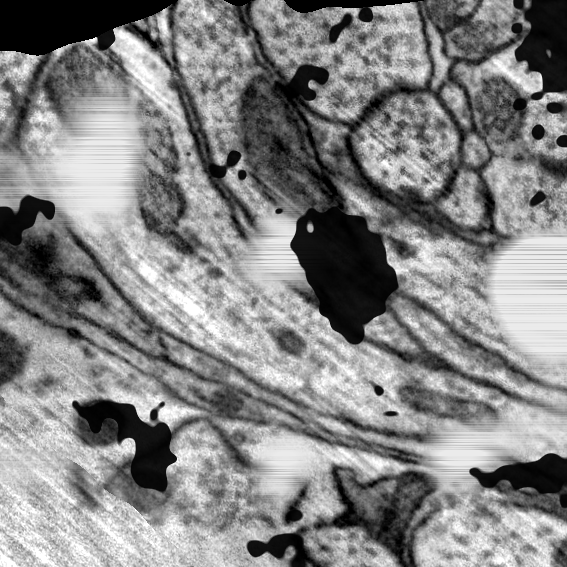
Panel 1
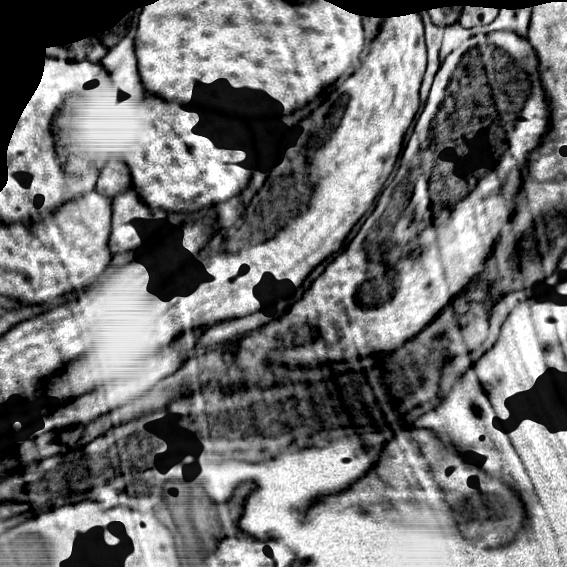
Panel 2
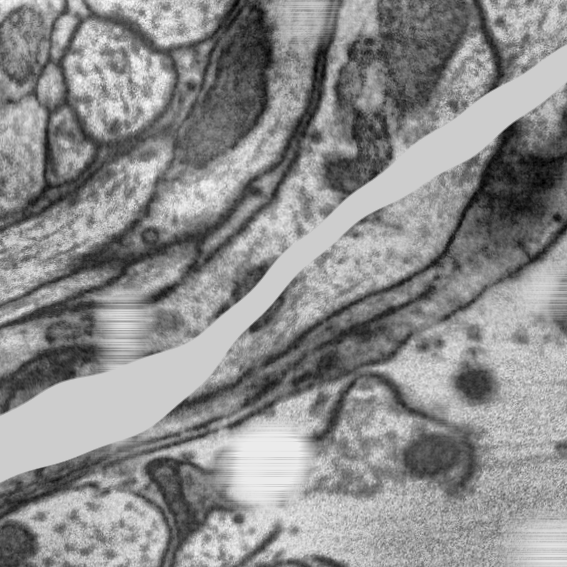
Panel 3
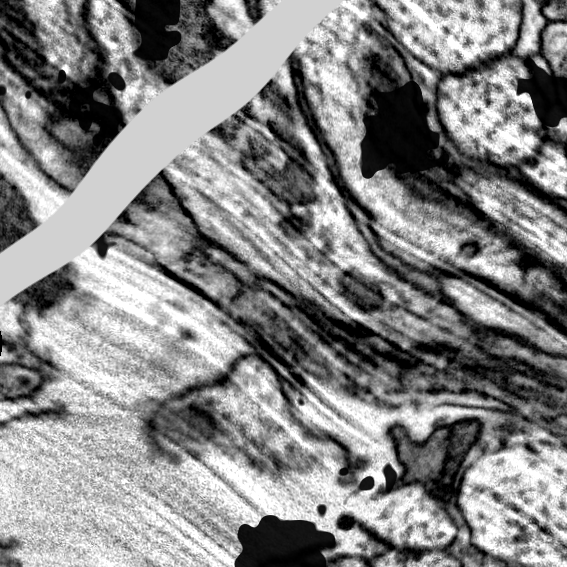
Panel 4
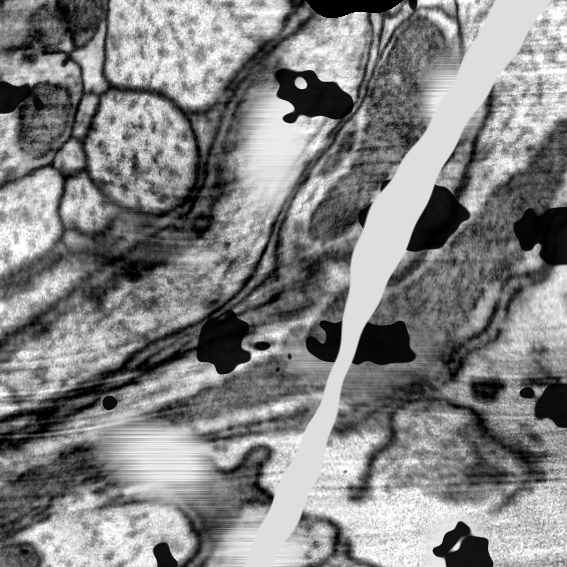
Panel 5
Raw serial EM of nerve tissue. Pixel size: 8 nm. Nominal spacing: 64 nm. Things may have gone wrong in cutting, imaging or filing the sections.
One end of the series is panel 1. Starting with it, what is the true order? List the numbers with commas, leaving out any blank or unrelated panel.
1, 3, 4, 2, 5

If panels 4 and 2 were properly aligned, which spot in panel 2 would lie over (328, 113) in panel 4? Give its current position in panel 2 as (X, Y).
(366, 185)

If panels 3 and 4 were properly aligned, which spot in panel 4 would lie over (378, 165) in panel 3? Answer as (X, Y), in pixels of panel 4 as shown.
(254, 174)

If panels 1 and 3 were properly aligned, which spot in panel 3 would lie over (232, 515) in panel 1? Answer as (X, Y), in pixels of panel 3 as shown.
(335, 488)

